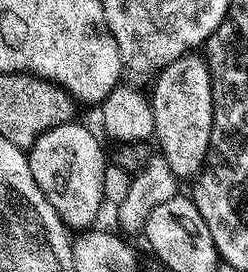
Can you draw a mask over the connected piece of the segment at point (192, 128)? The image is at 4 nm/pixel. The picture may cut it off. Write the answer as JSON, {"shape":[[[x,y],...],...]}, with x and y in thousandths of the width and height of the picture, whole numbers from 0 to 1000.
{"shape":[[[770,188],[677,232],[617,287],[621,342],[601,346],[621,441],[617,515],[653,540],[649,566],[722,658],[778,654],[810,636],[847,559],[855,511],[855,290],[827,206]]]}

